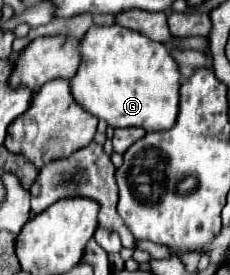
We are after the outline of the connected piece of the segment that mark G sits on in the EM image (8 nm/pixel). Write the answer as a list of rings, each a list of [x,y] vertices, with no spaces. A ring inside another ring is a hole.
[[[117,23],[93,25],[79,41],[79,57],[81,63],[79,71],[71,79],[71,93],[85,111],[103,119],[109,127],[143,127],[147,131],[163,131],[175,125],[181,75],[175,59],[163,43],[151,41],[139,31],[127,31],[127,27],[119,27]]]

